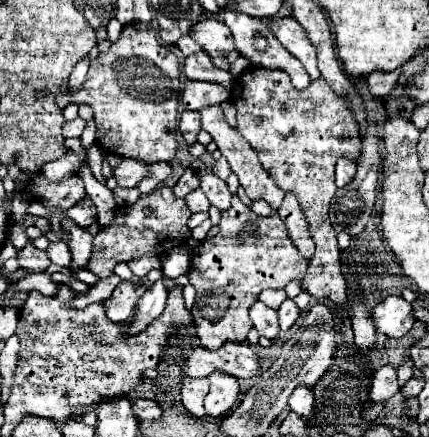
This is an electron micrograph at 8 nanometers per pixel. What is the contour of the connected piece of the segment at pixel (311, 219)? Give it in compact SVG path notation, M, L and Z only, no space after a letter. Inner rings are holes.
M247 69L241 77L235 79L233 91L231 91L231 101L237 107L237 131L249 141L249 145L259 153L259 161L265 167L265 171L271 175L271 179L277 183L277 187L285 193L293 193L299 201L299 207L307 219L311 239L315 241L315 255L309 261L307 273L301 279L301 289L307 291L313 299L321 301L327 299L331 303L339 303L341 311L341 339L349 349L347 357L353 357L353 331L351 331L351 321L345 315L345 299L347 299L347 285L345 277L341 273L341 251L337 249L337 239L335 231L331 229L329 223L329 203L337 191L335 187L335 163L341 157L347 157L351 161L357 161L361 157L361 133L359 125L353 119L353 113L345 107L345 99L335 95L335 91L327 85L322 77L312 81L304 90L293 87L289 75L285 71L277 69Z

